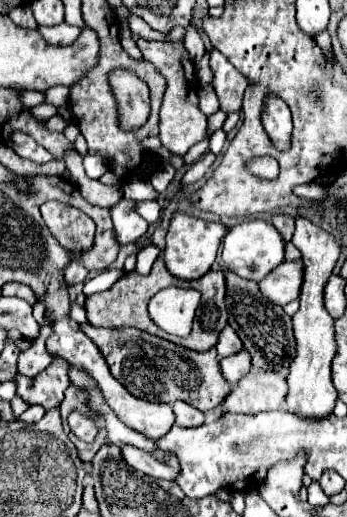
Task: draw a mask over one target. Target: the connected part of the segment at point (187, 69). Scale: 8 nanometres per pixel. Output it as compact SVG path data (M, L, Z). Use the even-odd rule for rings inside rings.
M138 39L138 47L146 61L152 61L156 69L166 77L168 87L164 93L164 101L160 107L160 141L162 145L174 155L186 155L186 151L196 145L198 141L206 139L208 125L206 115L198 109L198 95L196 95L196 73L194 63L184 47L184 41L146 41Z

